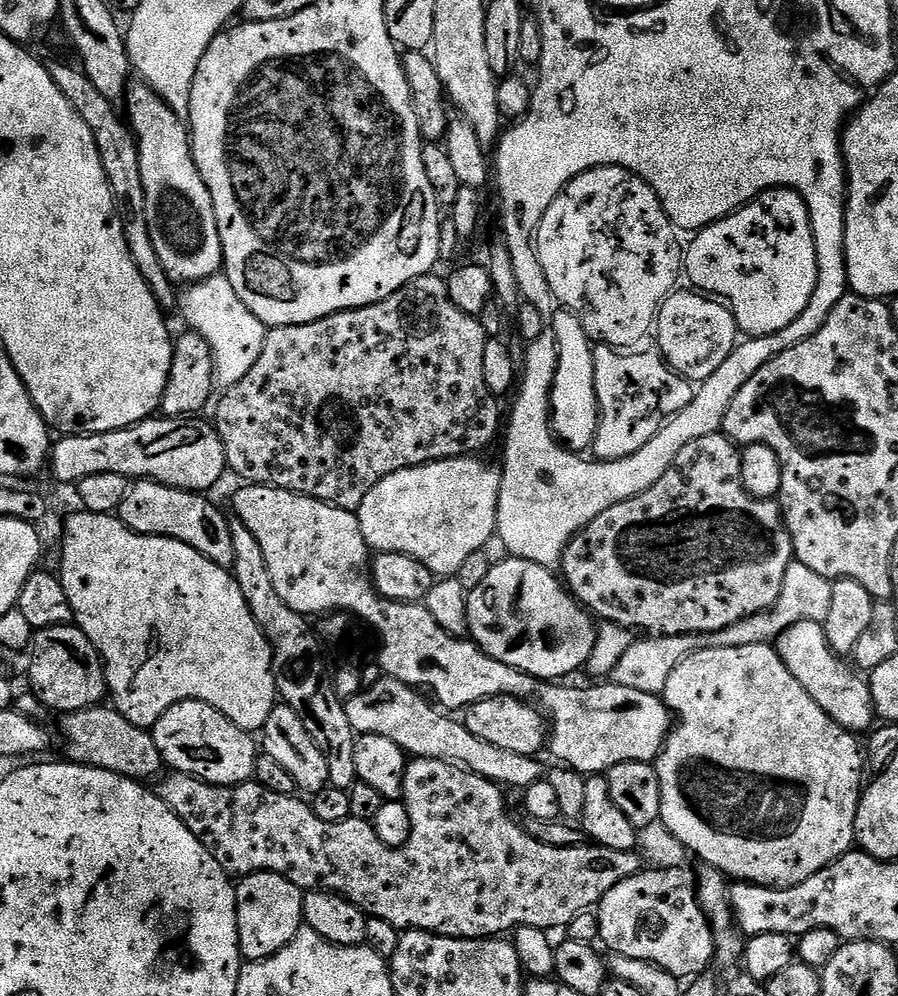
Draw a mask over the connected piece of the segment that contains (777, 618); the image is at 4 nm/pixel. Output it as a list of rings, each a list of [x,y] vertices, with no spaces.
[[[793,559],[790,566],[786,566],[786,578],[782,582],[782,590],[778,594],[778,598],[772,604],[767,612],[759,612],[745,620],[734,622],[734,626],[726,626],[726,630],[718,630],[717,632],[703,632],[697,636],[648,636],[641,644],[636,644],[632,648],[633,629],[619,628],[616,624],[607,622],[599,625],[596,633],[596,641],[594,642],[594,650],[590,654],[586,665],[586,672],[596,676],[592,678],[608,678],[611,683],[618,686],[626,686],[629,690],[642,690],[642,694],[654,694],[660,696],[663,693],[666,682],[670,682],[670,674],[674,674],[676,667],[682,663],[690,654],[701,652],[707,648],[733,648],[734,646],[746,646],[750,642],[753,644],[767,644],[774,642],[784,633],[790,626],[794,626],[798,622],[818,622],[823,624],[826,614],[830,614],[830,594],[832,593],[833,581],[822,578],[822,574],[817,574],[814,570],[809,570],[806,566],[802,566],[802,562]]]

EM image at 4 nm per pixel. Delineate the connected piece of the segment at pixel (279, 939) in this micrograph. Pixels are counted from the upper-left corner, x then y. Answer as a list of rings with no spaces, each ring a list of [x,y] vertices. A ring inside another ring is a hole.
[[[254,872],[236,884],[236,917],[238,918],[238,942],[245,961],[265,960],[300,933],[304,924],[302,902],[304,892],[294,882],[274,872]]]

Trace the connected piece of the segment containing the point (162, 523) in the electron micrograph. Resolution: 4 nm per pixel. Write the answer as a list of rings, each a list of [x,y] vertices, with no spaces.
[[[136,480],[122,498],[118,519],[130,530],[143,536],[165,536],[178,542],[186,542],[198,554],[210,558],[218,566],[231,569],[234,562],[234,538],[230,534],[229,517],[223,516],[208,501],[207,495],[171,488],[156,480]]]

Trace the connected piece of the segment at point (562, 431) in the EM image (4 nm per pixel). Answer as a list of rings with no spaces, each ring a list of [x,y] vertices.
[[[559,309],[550,321],[559,350],[559,368],[552,387],[552,427],[560,442],[579,450],[591,446],[600,422],[600,406],[596,388],[594,346],[579,318],[567,309]]]

